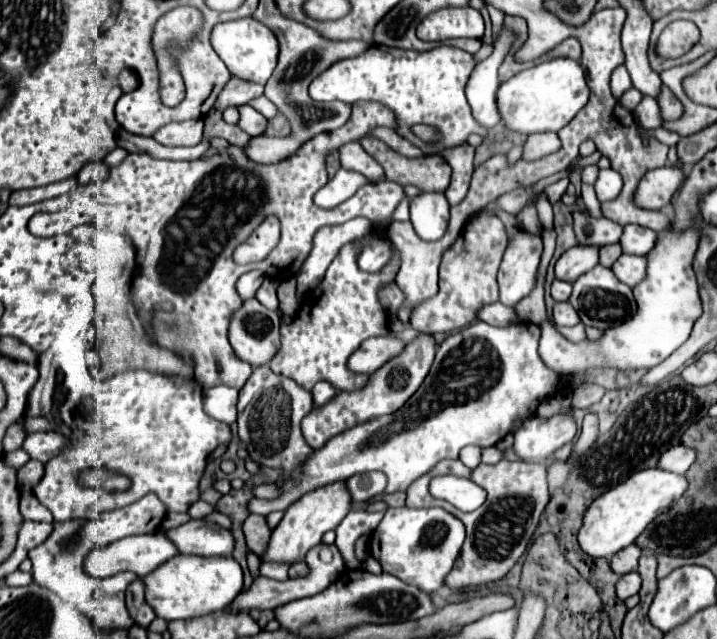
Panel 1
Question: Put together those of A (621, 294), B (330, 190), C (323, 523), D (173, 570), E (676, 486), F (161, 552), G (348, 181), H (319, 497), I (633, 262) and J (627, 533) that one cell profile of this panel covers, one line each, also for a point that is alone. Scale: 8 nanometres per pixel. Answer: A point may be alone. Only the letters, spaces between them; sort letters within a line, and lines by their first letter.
A
B G
C H
D
E J
F
I

